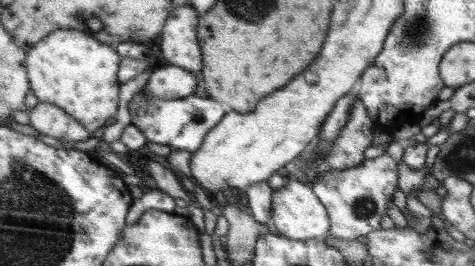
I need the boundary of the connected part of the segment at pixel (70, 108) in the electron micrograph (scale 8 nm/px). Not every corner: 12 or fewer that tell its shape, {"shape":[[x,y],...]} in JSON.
{"shape":[[60,29],[28,51],[32,91],[95,132],[121,100],[117,46]]}

